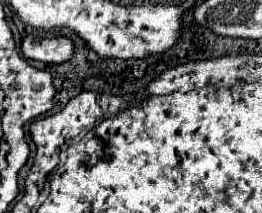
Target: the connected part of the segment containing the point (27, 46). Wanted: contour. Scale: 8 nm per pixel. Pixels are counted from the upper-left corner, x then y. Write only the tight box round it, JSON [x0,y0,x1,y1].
[22,34,74,64]

